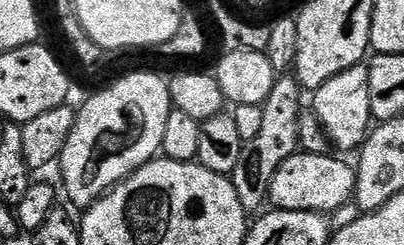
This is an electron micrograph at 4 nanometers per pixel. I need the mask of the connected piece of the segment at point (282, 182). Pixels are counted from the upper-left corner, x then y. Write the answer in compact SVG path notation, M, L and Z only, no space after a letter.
M299 151L286 158L274 174L271 203L282 212L319 212L331 214L344 203L351 201L356 194L356 169L336 154Z

